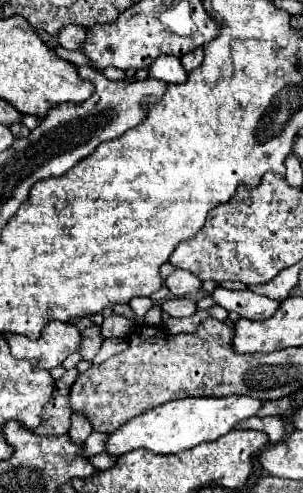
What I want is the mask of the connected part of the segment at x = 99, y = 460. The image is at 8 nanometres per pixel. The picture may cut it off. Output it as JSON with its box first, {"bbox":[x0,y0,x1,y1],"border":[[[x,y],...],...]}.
{"bbox":[91,452,117,470],"border":[[[103,452],[103,454],[93,456],[91,462],[97,466],[97,470],[107,470],[107,468],[113,468],[117,464],[117,456],[111,456],[111,454]]]}

